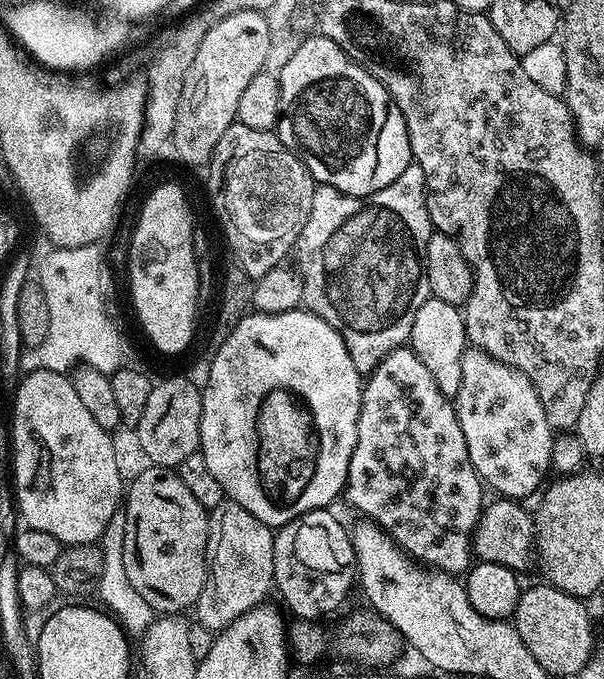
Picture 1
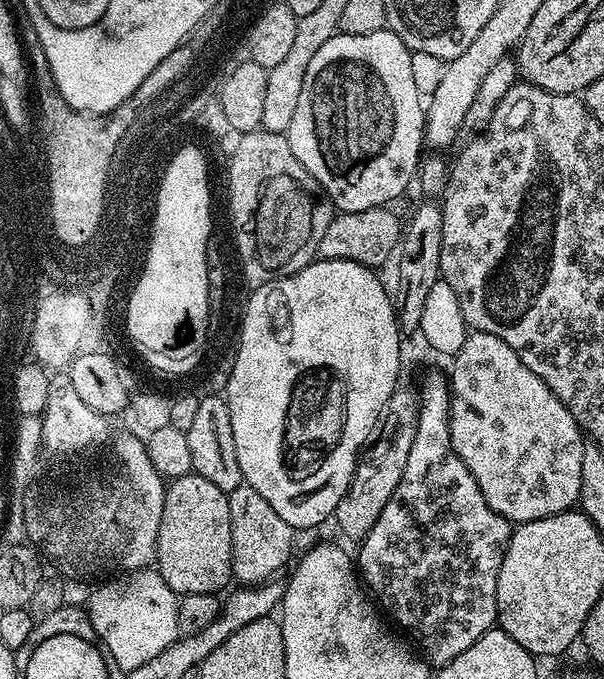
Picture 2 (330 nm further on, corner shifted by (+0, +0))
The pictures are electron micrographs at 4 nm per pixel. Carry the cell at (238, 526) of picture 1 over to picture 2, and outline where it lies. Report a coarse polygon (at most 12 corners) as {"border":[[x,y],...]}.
{"border":[[249,484],[228,493],[232,574],[263,584],[294,529]]}

